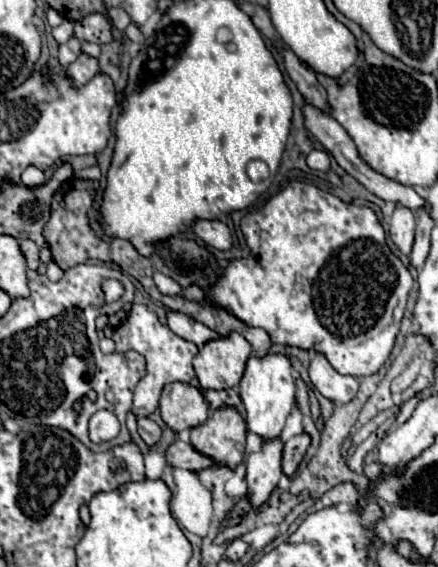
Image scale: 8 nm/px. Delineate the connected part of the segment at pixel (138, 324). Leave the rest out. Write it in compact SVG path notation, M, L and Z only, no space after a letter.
M133 304L131 312L127 314L127 320L121 322L115 328L113 342L115 342L115 348L131 348L131 350L139 352L141 356L145 356L145 360L147 360L147 376L135 388L135 398L133 398L133 414L135 414L135 418L151 416L157 410L161 390L163 390L163 386L167 382L177 382L177 380L179 382L191 382L191 378L195 376L191 360L199 352L197 346L183 340L183 338L179 338L177 334L173 334L143 304Z

